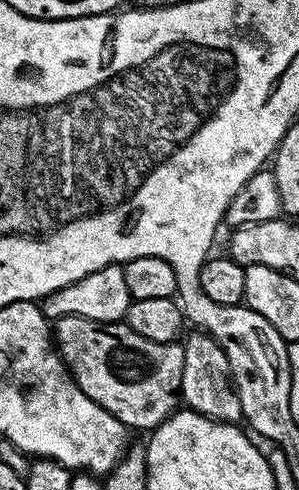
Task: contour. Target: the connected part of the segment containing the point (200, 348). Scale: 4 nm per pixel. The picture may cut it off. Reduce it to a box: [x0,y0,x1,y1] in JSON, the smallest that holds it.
[180,332,243,423]

